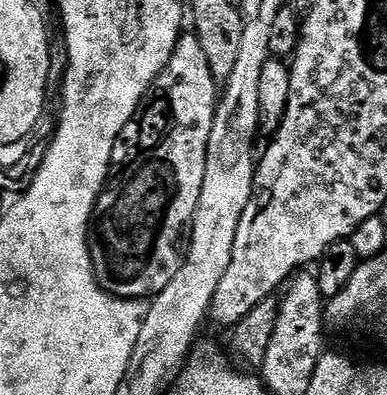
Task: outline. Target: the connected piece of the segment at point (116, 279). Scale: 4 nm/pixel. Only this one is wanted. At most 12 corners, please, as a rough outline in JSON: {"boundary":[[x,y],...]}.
{"boundary":[[195,33],[92,210],[103,291],[147,300],[192,240],[218,84]]}

